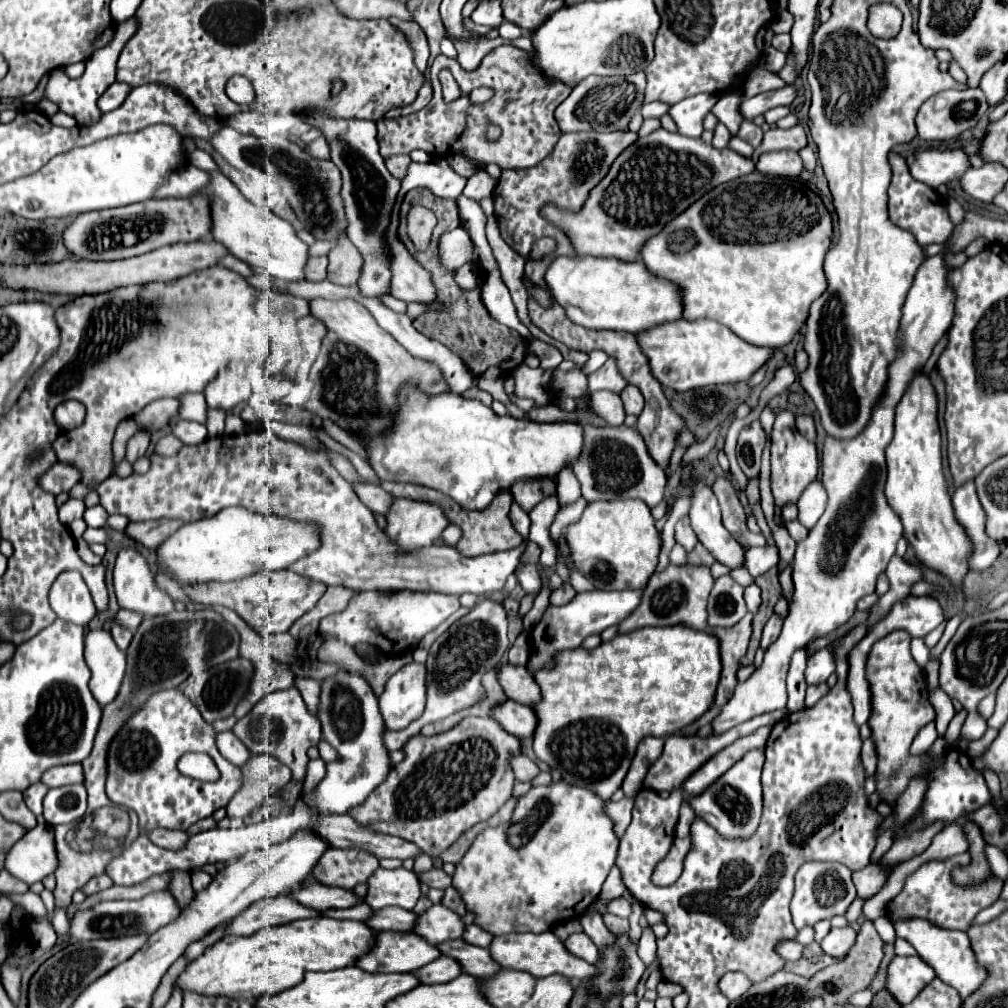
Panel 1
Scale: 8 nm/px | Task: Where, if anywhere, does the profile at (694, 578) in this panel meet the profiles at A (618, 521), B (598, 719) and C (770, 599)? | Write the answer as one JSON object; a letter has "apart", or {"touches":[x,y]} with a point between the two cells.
{"A":{"touches":[648,580]},"B":{"touches":[663,625]},"C":"apart"}

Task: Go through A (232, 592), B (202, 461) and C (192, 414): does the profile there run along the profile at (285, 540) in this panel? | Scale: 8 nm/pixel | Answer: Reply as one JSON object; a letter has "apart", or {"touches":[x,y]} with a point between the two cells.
{"A":{"touches":[222,581]},"B":{"touches":[292,519]},"C":"apart"}

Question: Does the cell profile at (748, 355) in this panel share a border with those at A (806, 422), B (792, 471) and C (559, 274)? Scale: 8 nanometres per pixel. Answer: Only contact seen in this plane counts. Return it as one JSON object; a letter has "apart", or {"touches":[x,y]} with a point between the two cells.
{"A":"apart","B":"apart","C":{"touches":[660,324]}}

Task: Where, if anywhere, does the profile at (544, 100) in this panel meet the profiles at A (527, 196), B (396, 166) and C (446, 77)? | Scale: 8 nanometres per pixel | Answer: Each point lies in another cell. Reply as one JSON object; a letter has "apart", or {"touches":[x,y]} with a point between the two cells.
{"A":{"touches":[538,162]},"B":{"touches":[396,154]},"C":{"touches":[455,82]}}

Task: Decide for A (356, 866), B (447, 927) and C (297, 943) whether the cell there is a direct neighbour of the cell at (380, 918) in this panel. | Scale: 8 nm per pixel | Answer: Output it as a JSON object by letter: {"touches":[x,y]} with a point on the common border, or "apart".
{"A":"apart","B":{"touches":[415,923]},"C":{"touches":[371,926]}}

